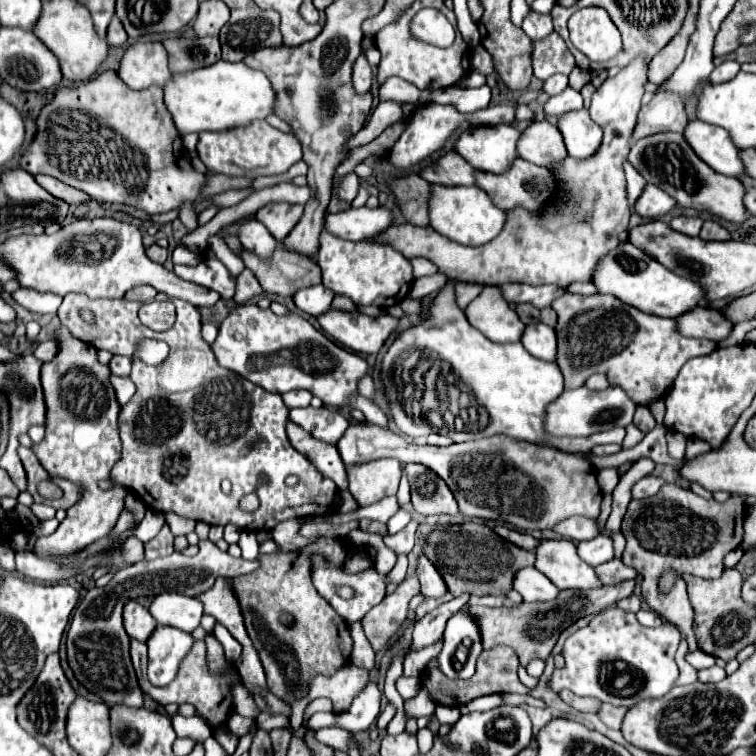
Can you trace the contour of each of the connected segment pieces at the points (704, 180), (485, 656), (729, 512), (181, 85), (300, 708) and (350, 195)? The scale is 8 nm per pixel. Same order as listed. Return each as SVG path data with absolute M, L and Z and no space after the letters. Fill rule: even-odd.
M655 133L643 137L631 145L627 161L647 179L647 183L657 185L659 189L667 191L679 207L693 207L697 211L709 211L711 215L723 217L731 223L743 223L749 215L743 207L745 189L735 177L721 175L705 165L695 151L683 139L683 133Z
M493 647L493 651L485 649L479 655L475 677L471 677L467 681L451 681L437 669L435 659L431 659L427 663L427 669L423 671L423 683L427 685L429 697L435 703L447 705L447 707L461 707L461 705L465 705L465 703L469 703L469 701L473 701L477 697L491 695L491 693L531 693L531 689L527 689L519 681L517 667L519 667L519 659L515 659L515 651L511 651L511 647Z
M663 487L663 501L659 497L653 499L633 499L623 517L623 535L627 539L623 563L633 567L641 577L641 595L645 603L661 615L665 621L679 627L679 631L687 637L689 651L697 649L697 641L691 629L693 609L687 597L687 585L683 579L675 579L669 591L659 589L659 579L665 571L677 571L679 575L689 573L701 579L717 579L723 569L725 553L733 551L743 541L743 497L733 495L725 503L717 503L715 499L707 501L695 495L689 489L679 487Z
M219 61L199 71L171 75L171 79L163 85L163 101L173 115L177 131L181 135L187 135L233 129L255 119L265 119L273 111L275 91L265 73L251 69L245 63Z
M347 663L347 667L339 667L339 671L335 671L333 677L317 675L309 683L309 693L303 699L289 703L293 727L297 729L303 723L306 707L317 697L329 697L333 703L333 713L347 711L347 707L351 707L353 697L365 687L367 679L367 669L357 667L353 663Z
M355 173L343 177L339 183L339 189L337 189L337 195L351 203L357 197L357 193L359 193L359 177Z

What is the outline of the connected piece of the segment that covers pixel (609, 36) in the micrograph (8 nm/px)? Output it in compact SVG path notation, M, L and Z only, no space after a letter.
M585 7L568 21L571 43L591 61L607 61L621 49L621 33L601 7Z

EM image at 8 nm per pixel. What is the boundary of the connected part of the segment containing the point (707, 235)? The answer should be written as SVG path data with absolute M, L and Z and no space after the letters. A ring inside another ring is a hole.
M709 219L709 221L703 223L699 237L705 239L705 241L727 241L727 239L731 239L731 233L723 225L719 225L717 221Z

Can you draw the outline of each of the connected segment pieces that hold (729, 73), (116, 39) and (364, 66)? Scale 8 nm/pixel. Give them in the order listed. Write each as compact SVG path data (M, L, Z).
M727 59L727 61L723 61L721 65L717 65L717 67L713 69L709 81L711 81L711 83L725 83L725 81L731 81L731 79L739 73L739 69L741 69L741 65L739 65L737 61Z
M113 17L109 27L107 27L107 43L113 45L113 47L119 47L125 41L127 41L127 33L125 33L123 25L121 25L121 21L117 17Z
M361 55L355 65L353 65L353 89L357 93L367 93L371 87L371 67L367 63L367 59Z

